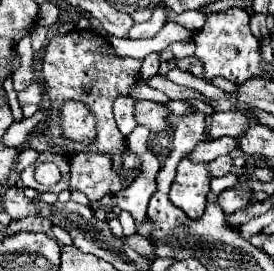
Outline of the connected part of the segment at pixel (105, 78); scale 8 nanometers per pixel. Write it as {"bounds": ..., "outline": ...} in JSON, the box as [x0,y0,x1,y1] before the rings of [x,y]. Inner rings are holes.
{"bounds":[22,30,142,192],"outline":[[[74,30],[74,34],[64,34],[64,36],[54,36],[46,48],[44,54],[44,64],[42,64],[42,78],[46,84],[46,98],[50,100],[50,110],[48,110],[48,122],[46,128],[42,130],[44,136],[30,136],[30,146],[40,152],[38,162],[56,162],[56,166],[60,168],[62,180],[52,186],[52,188],[44,188],[40,184],[34,184],[32,180],[28,180],[28,176],[22,176],[24,184],[30,188],[36,188],[38,192],[62,192],[66,190],[68,184],[68,158],[66,154],[54,154],[48,148],[52,144],[62,144],[68,150],[74,152],[106,152],[112,158],[120,158],[122,150],[126,148],[126,138],[120,134],[120,130],[116,128],[114,122],[113,104],[118,96],[128,94],[130,86],[138,80],[138,70],[140,70],[142,60],[134,60],[134,58],[118,58],[114,60],[114,54],[108,48],[106,38],[94,34],[94,32],[84,32],[84,30]],[[68,100],[78,100],[82,104],[86,104],[90,108],[90,112],[96,116],[96,140],[92,144],[82,144],[82,142],[72,142],[62,134],[62,126],[60,126],[60,110],[64,106],[64,102]]]}

